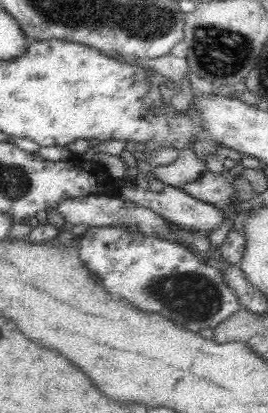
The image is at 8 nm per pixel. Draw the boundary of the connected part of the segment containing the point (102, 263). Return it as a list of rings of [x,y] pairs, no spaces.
[[[91,227],[83,234],[83,238],[79,238],[78,258],[84,268],[97,277],[107,295],[131,303],[145,313],[161,315],[175,326],[193,334],[200,334],[204,329],[217,328],[241,309],[237,296],[214,267],[200,261],[183,245],[169,240],[149,237],[122,227]]]

